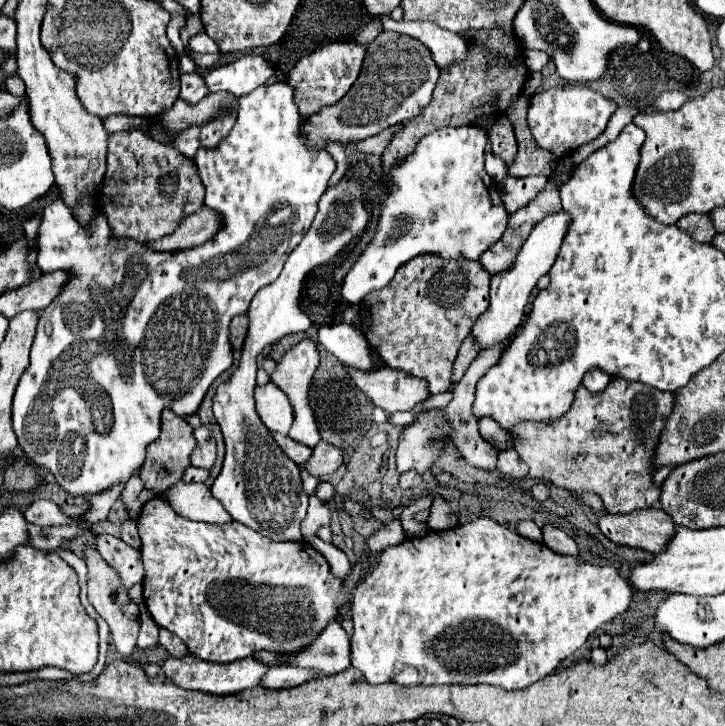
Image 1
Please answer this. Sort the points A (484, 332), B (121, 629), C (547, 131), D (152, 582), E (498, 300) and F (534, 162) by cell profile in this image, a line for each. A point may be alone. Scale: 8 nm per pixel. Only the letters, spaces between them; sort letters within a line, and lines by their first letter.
A E
B
C
D
F

